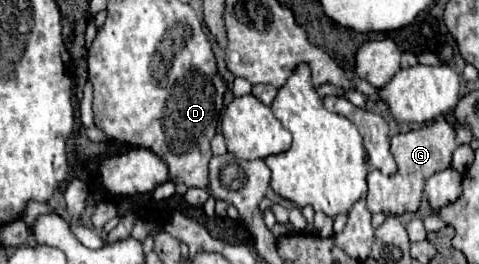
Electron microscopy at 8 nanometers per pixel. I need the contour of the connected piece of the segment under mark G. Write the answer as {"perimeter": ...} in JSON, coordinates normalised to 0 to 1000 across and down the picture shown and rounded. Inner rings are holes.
{"perimeter":[[[908,455],[896,477],[858,492],[850,508],[829,508],[816,523],[816,583],[825,591],[825,614],[833,644],[820,667],[800,667],[795,652],[770,652],[766,697],[770,697],[770,735],[766,735],[766,788],[775,803],[800,803],[800,811],[820,811],[820,818],[841,818],[841,811],[862,811],[871,803],[879,750],[883,750],[883,712],[887,682],[904,667],[908,652],[921,652],[942,629],[942,591],[954,561],[950,538],[950,492],[933,455]]]}

